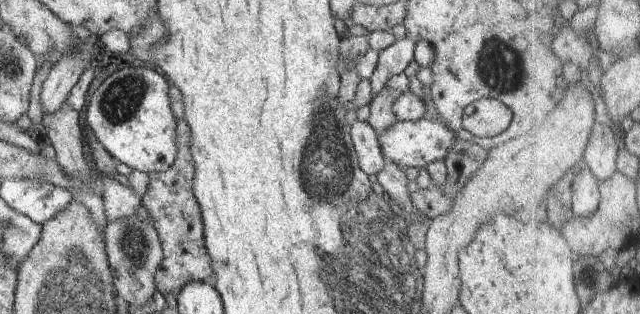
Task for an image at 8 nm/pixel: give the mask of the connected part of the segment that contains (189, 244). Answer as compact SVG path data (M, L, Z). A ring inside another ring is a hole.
M180 118L177 121L176 135L177 156L175 157L174 163L164 171L149 173L148 189L146 189L142 196L142 205L150 213L152 225L159 233L163 247L163 256L158 269L155 271L156 288L162 294L168 292L176 294L183 288L185 283L191 281L206 282L213 280L213 265L205 246L205 227L203 226L201 209L196 196L193 194L195 163L191 154L191 129L184 118Z

